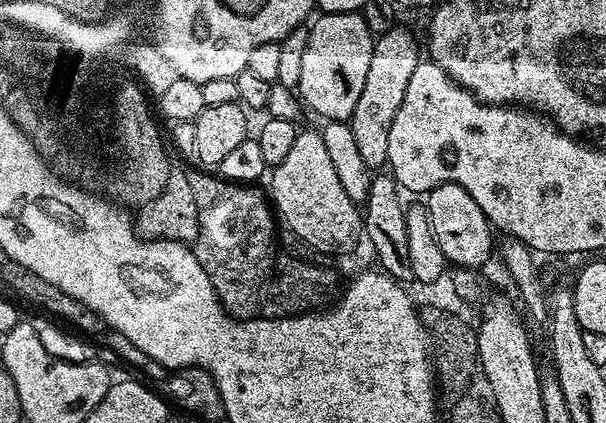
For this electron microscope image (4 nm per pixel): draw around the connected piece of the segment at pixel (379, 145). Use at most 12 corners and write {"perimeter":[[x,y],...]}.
{"perimeter":[[403,26],[372,41],[350,117],[370,169],[388,163],[390,126],[421,45]]}

